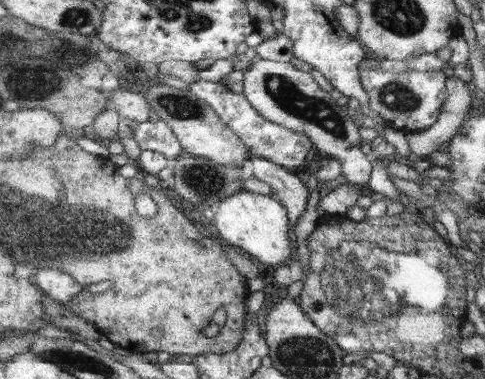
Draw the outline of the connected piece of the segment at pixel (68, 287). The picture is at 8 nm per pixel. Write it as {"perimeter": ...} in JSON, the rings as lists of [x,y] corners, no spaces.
{"perimeter":[[[46,268],[35,271],[32,278],[46,296],[65,304],[82,292],[82,285],[74,280],[72,275],[58,269]]]}

